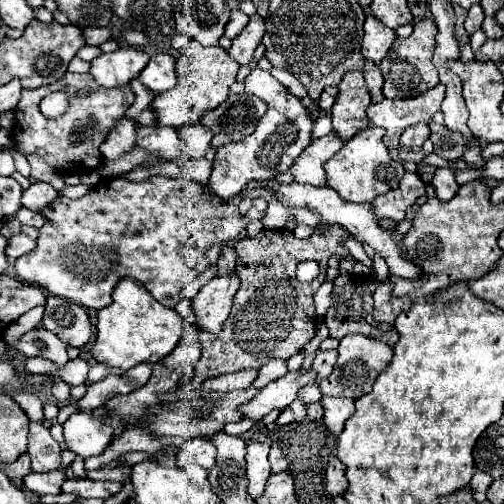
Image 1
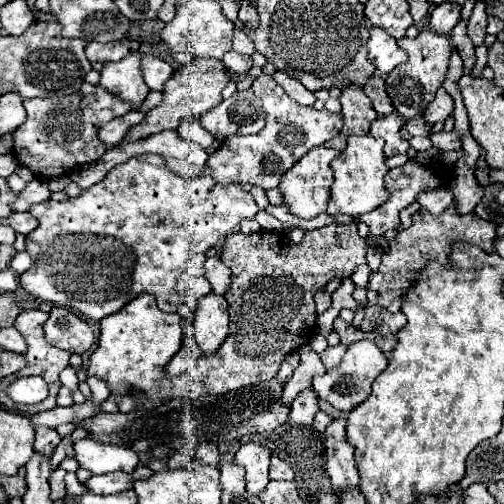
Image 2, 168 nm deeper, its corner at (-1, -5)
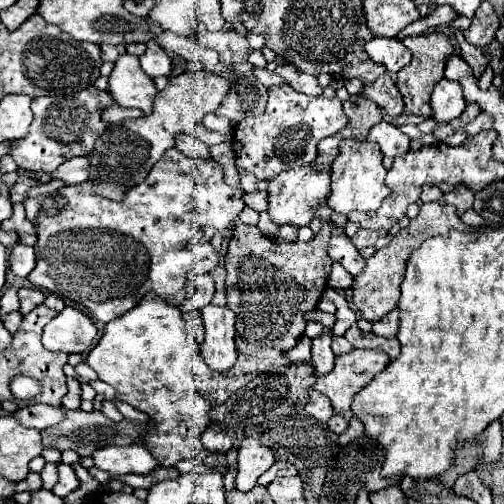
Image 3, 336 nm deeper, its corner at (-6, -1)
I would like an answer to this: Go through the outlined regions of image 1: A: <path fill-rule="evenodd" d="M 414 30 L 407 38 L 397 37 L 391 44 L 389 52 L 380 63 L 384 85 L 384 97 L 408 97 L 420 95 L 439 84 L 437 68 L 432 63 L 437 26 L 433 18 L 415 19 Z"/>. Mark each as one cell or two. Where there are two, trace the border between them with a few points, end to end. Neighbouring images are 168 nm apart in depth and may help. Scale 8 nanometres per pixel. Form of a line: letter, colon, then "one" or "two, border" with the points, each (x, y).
A: one

